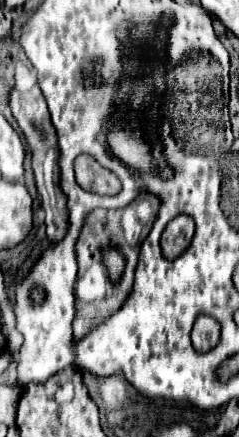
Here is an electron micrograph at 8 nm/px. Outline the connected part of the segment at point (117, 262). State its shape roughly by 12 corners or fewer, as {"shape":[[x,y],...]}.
{"shape":[[101,248],[103,264],[111,282],[123,276],[123,254],[119,250]]}

